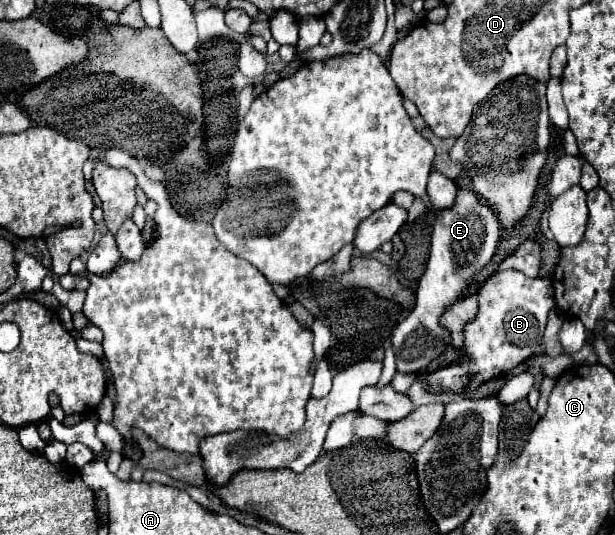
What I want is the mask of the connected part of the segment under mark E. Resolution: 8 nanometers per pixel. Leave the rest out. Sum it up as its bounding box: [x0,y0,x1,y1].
[390,188,500,372]

